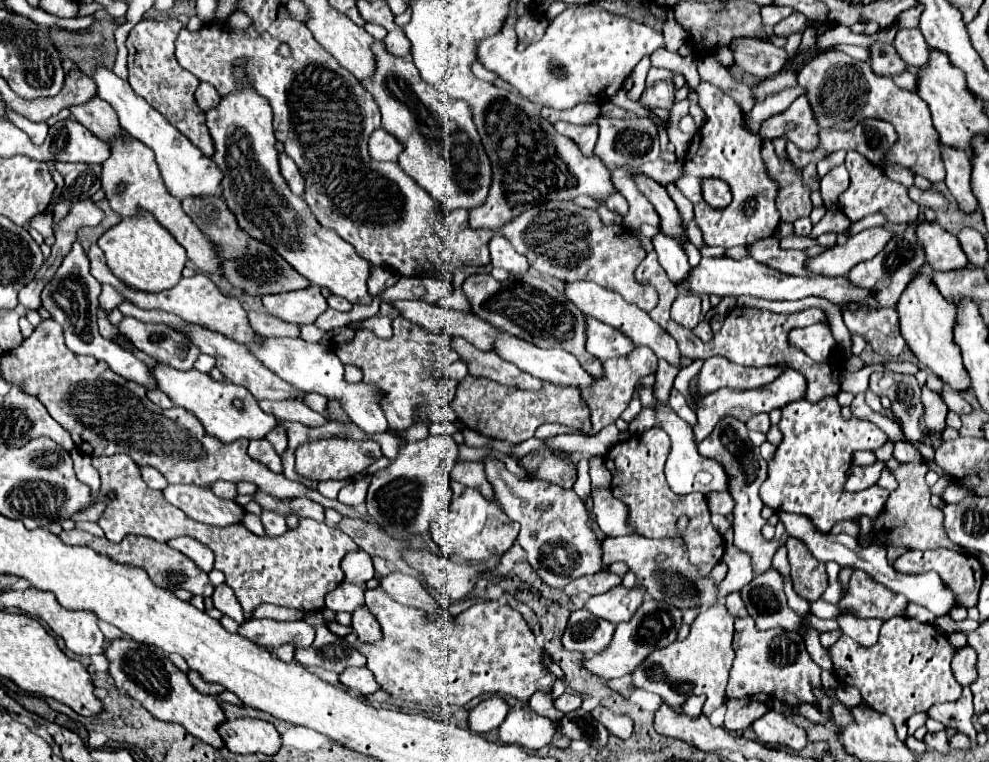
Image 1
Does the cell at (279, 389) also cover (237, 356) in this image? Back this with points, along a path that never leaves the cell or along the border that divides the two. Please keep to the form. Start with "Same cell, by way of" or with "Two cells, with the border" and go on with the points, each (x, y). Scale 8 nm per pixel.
Same cell, by way of (267, 392)

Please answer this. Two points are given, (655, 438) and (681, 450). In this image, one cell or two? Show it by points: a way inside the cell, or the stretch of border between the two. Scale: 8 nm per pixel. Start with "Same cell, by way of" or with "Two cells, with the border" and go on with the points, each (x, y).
Two cells, with the border (655, 426), (663, 429), (670, 438), (670, 454), (667, 456), (664, 467), (667, 486), (677, 494), (690, 494), (691, 492), (705, 494)

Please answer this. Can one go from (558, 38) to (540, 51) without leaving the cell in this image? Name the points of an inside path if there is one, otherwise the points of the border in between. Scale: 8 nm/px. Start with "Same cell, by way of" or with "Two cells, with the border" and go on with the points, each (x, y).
Same cell, by way of (547, 46)

